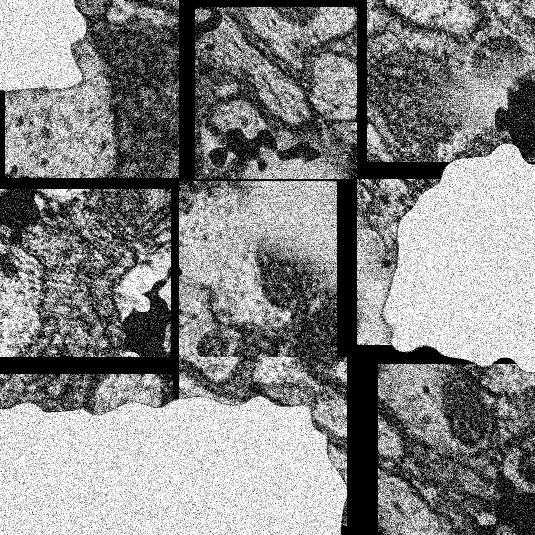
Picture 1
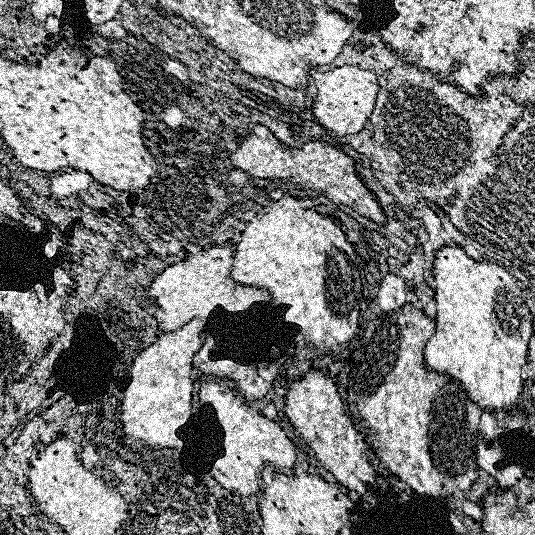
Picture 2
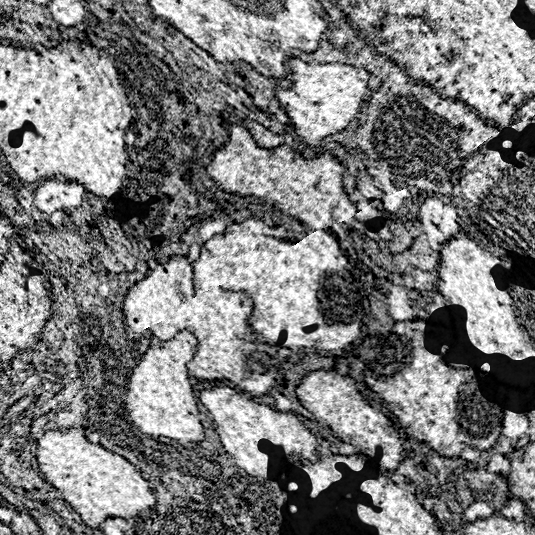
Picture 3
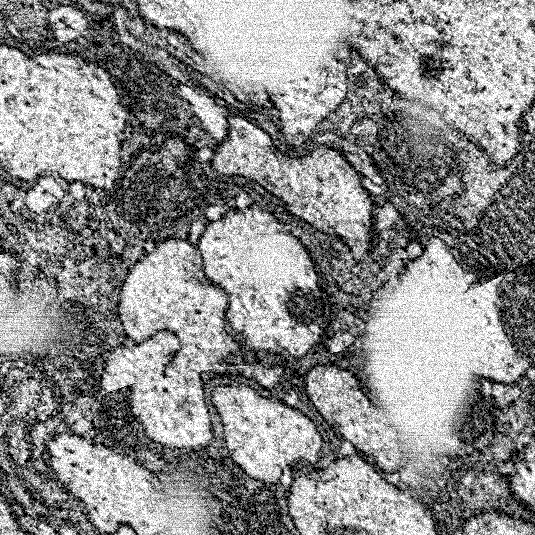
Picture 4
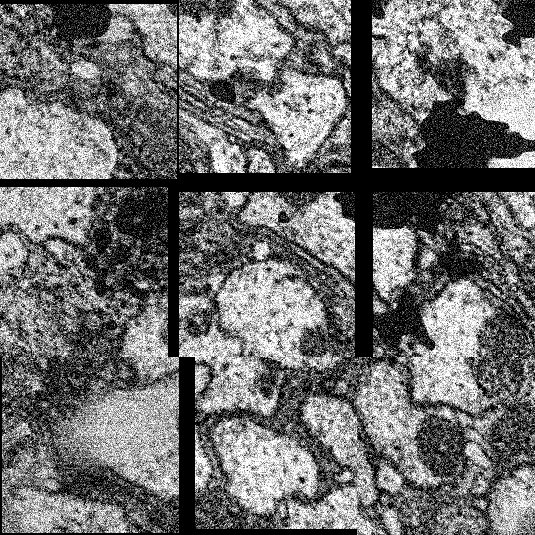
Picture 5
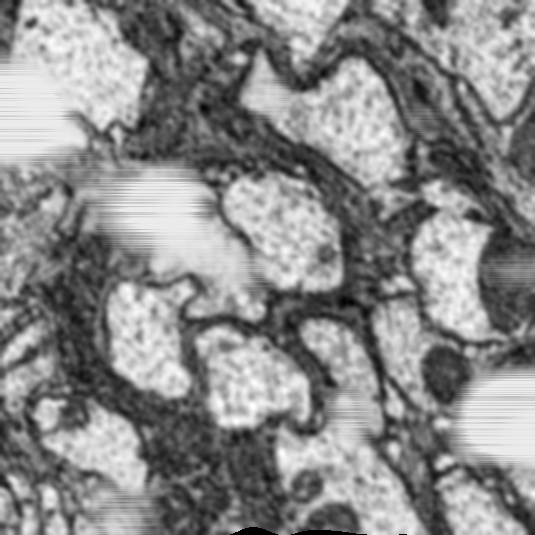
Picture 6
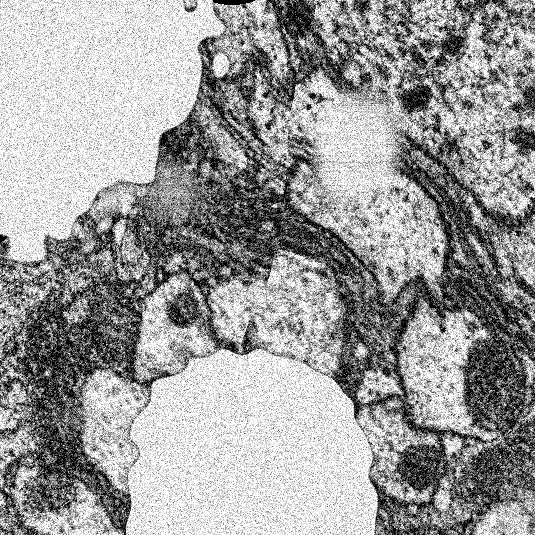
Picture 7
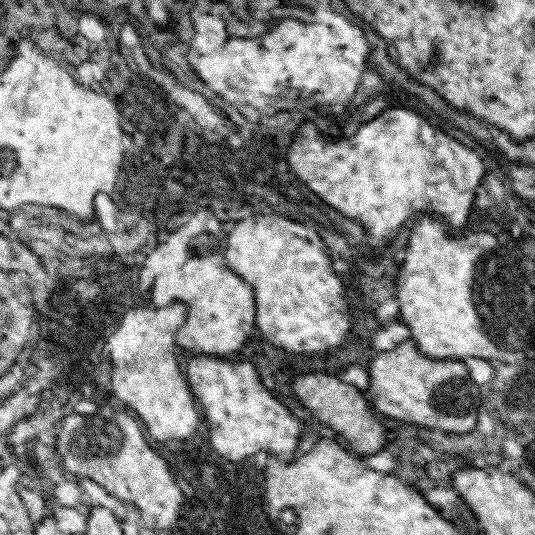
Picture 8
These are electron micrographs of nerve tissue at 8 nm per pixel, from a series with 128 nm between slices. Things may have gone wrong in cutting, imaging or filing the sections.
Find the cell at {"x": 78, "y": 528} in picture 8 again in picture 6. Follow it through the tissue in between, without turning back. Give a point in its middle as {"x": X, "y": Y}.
{"x": 50, "y": 499}

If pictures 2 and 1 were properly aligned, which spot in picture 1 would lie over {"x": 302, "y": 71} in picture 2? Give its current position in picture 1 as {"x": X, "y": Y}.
{"x": 295, "y": 46}

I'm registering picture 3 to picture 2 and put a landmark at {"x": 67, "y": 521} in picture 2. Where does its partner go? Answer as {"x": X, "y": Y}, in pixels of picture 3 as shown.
{"x": 73, "y": 495}

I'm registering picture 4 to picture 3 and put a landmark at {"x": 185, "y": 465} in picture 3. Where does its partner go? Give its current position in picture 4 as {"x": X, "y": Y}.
{"x": 189, "y": 474}

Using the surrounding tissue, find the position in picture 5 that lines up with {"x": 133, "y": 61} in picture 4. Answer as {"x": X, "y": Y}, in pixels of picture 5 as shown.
{"x": 135, "y": 105}

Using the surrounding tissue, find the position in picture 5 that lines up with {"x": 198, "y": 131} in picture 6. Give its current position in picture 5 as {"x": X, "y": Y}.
{"x": 188, "y": 241}

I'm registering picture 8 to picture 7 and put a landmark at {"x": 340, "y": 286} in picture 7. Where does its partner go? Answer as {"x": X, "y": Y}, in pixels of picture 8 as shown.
{"x": 329, "y": 249}

